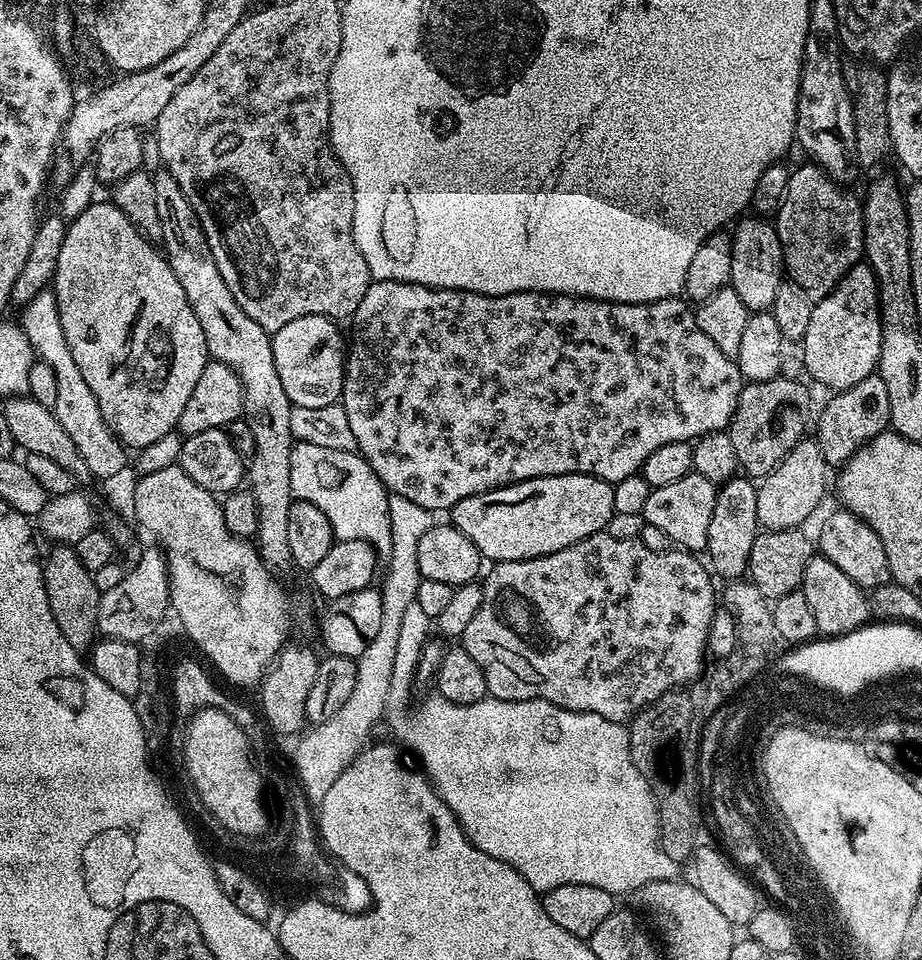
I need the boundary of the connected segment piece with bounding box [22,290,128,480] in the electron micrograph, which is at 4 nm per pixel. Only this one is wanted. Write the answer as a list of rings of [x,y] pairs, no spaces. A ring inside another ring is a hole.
[[[45,290],[29,304],[23,305],[24,320],[22,327],[32,346],[35,355],[47,362],[54,370],[54,378],[58,384],[58,398],[56,399],[55,414],[58,422],[62,422],[62,430],[74,441],[83,461],[86,462],[89,473],[98,480],[103,480],[127,467],[127,451],[108,427],[105,426],[101,411],[98,409],[97,399],[94,398],[90,386],[86,386],[86,378],[78,370],[74,358],[70,354],[70,346],[66,346],[66,334],[62,334],[62,322],[58,318],[55,291]]]

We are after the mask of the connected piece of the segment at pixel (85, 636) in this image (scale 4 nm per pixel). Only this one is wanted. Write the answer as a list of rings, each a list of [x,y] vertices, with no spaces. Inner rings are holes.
[[[56,546],[48,557],[43,557],[44,585],[62,638],[74,646],[81,654],[87,653],[98,639],[98,606],[100,605],[101,585],[96,585],[97,577],[78,558],[75,547]]]

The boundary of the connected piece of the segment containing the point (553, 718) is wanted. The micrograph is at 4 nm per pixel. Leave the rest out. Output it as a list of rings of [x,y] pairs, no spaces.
[[[432,694],[417,712],[411,712],[408,708],[395,708],[390,712],[392,728],[397,736],[395,739],[405,749],[408,747],[410,751],[416,752],[417,758],[420,759],[419,767],[431,780],[432,788],[442,798],[442,802],[446,802],[446,806],[450,806],[450,810],[456,815],[457,822],[468,835],[468,841],[478,850],[490,854],[490,858],[498,858],[514,870],[518,870],[518,874],[522,874],[522,878],[530,882],[536,893],[543,894],[567,884],[581,884],[598,886],[598,890],[606,890],[613,894],[632,894],[648,883],[656,883],[659,880],[675,881],[681,875],[681,865],[674,858],[670,858],[670,854],[666,854],[666,850],[662,850],[660,845],[660,815],[656,812],[656,797],[652,795],[652,787],[648,785],[647,778],[640,773],[638,766],[634,766],[628,728],[621,721],[607,720],[589,712],[566,710],[545,700],[485,698],[473,704],[452,704],[439,694]]]

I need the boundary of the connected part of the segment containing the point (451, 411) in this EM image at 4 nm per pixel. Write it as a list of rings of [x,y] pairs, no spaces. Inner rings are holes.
[[[373,280],[369,284],[366,294],[362,294],[362,302],[358,302],[358,310],[350,318],[352,324],[352,340],[346,344],[346,359],[344,361],[344,395],[342,403],[346,410],[346,422],[350,422],[350,431],[354,434],[356,452],[364,457],[364,461],[374,470],[374,474],[393,496],[410,498],[410,502],[418,502],[427,512],[439,514],[447,513],[462,498],[470,498],[474,494],[486,494],[495,488],[505,488],[523,480],[533,480],[543,476],[561,476],[562,474],[586,474],[597,476],[607,484],[615,486],[619,480],[627,476],[637,475],[643,469],[646,458],[658,450],[658,446],[670,446],[670,442],[695,442],[701,436],[708,436],[711,432],[723,432],[732,422],[732,415],[738,406],[740,392],[744,389],[745,381],[740,374],[740,366],[733,357],[722,354],[702,330],[698,330],[698,322],[693,305],[687,299],[671,296],[658,302],[649,304],[619,304],[609,300],[587,300],[584,296],[553,296],[550,292],[515,292],[506,296],[487,296],[463,292],[457,288],[427,288],[421,284],[407,284],[397,280]]]

